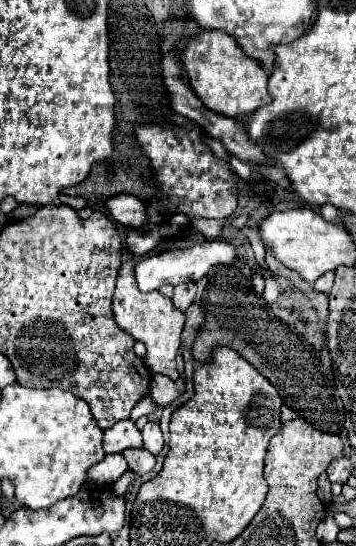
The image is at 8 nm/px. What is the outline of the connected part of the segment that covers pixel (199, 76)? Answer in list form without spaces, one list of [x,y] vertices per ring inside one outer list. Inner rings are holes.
[[[203,30],[189,38],[181,60],[185,64],[191,88],[201,98],[201,102],[223,116],[251,116],[255,110],[271,102],[267,92],[267,72],[249,58],[241,46],[223,30]]]

